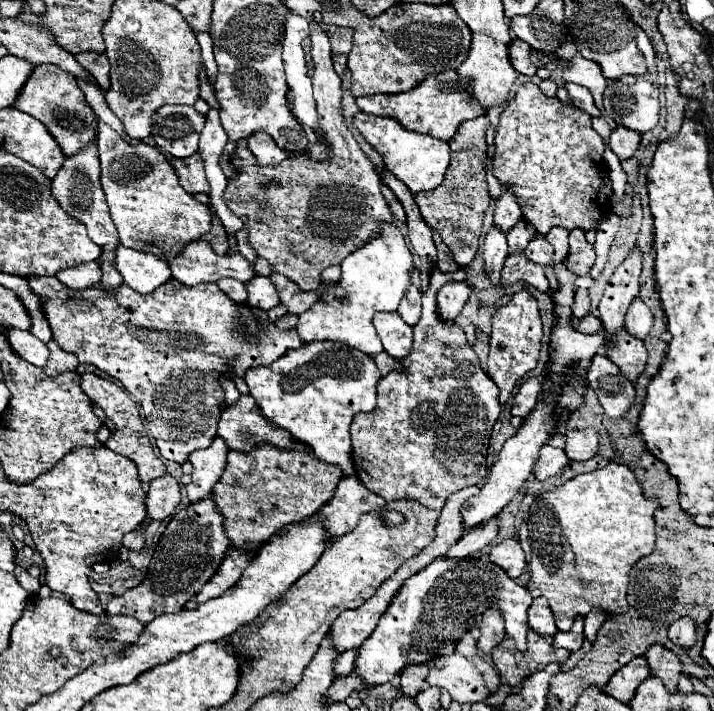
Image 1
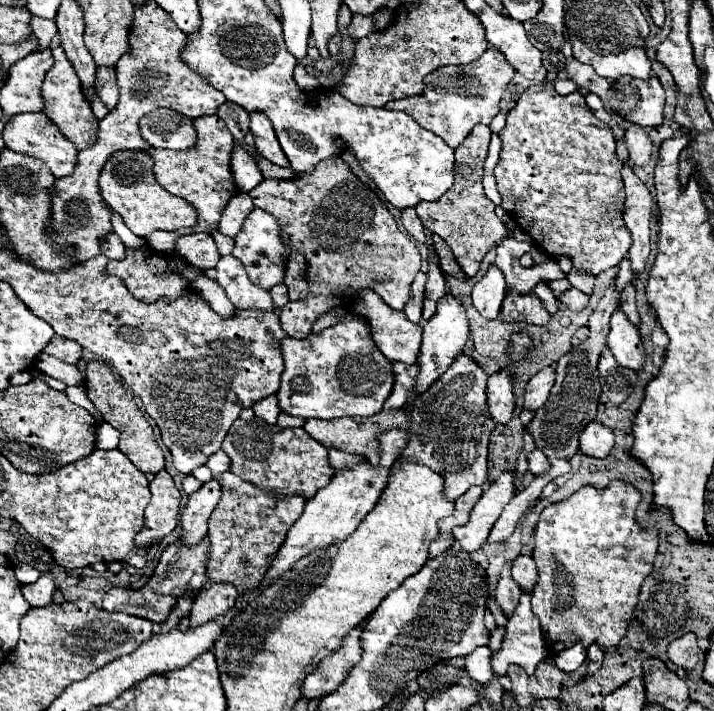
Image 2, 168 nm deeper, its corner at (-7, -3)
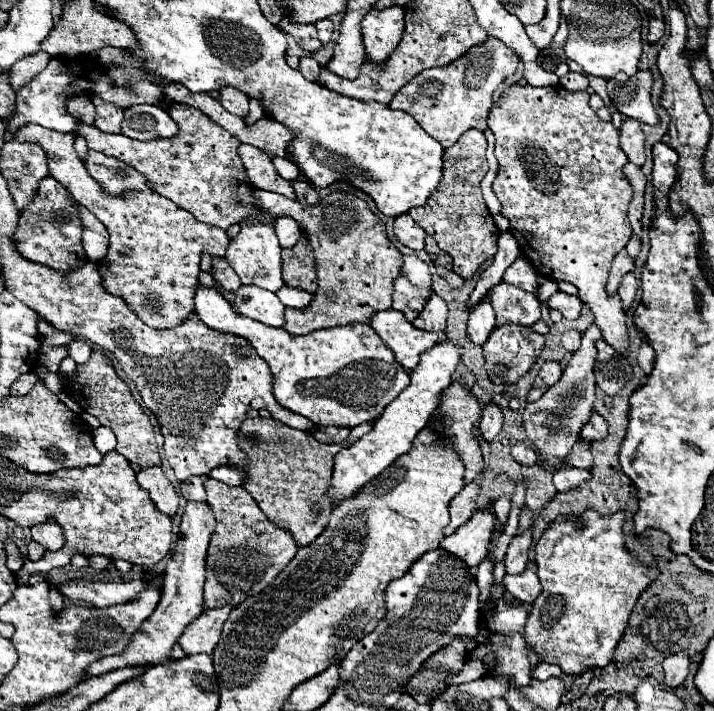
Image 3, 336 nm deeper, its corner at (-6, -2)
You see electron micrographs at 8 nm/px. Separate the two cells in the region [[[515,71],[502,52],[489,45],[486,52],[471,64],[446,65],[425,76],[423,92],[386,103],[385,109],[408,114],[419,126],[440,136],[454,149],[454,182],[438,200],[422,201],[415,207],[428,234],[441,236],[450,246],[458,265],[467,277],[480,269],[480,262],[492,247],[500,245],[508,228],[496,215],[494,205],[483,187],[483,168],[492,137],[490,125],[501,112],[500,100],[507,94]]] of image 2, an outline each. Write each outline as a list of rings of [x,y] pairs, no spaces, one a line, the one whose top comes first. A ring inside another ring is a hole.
[[[489,45],[486,52],[471,64],[446,65],[425,76],[423,92],[386,103],[385,109],[408,114],[419,126],[440,136],[452,149],[458,148],[468,133],[478,124],[490,125],[501,112],[500,100],[507,94],[515,71],[502,52]]]
[[[488,125],[474,126],[462,144],[454,149],[454,182],[451,188],[438,200],[422,201],[415,207],[428,234],[438,234],[446,241],[467,277],[473,277],[478,273],[482,258],[492,247],[500,245],[508,233],[508,228],[496,215],[496,205],[484,193],[483,168],[491,137],[492,131]]]

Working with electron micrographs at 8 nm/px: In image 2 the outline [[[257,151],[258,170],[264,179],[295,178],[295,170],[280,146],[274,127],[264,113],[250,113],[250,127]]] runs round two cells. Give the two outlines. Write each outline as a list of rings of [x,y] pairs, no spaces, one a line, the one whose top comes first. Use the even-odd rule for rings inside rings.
[[[250,113],[250,127],[259,157],[280,167],[290,167],[290,161],[280,146],[274,127],[264,113]]]
[[[263,157],[256,159],[258,170],[262,172],[264,179],[290,179],[295,178],[295,170],[292,167],[280,167],[272,164]]]

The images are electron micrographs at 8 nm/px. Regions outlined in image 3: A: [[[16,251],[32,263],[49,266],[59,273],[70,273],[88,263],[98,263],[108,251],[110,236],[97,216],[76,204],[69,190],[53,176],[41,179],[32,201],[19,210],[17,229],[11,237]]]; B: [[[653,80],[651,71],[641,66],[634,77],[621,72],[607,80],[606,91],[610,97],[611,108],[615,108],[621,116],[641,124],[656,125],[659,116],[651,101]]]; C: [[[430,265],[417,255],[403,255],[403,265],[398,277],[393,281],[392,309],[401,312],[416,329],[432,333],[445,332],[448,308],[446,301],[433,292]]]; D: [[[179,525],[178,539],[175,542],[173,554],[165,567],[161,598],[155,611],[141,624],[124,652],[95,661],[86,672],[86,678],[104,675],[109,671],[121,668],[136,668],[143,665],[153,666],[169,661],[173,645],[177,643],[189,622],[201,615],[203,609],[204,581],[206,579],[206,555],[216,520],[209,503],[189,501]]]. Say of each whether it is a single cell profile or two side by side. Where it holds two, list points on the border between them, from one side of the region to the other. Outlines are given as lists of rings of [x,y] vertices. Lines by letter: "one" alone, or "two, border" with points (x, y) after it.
A: two, border (75, 203), (74, 206), (81, 225), (82, 248), (88, 259)
B: one
C: two, border (434, 292), (423, 308), (412, 323)
D: one

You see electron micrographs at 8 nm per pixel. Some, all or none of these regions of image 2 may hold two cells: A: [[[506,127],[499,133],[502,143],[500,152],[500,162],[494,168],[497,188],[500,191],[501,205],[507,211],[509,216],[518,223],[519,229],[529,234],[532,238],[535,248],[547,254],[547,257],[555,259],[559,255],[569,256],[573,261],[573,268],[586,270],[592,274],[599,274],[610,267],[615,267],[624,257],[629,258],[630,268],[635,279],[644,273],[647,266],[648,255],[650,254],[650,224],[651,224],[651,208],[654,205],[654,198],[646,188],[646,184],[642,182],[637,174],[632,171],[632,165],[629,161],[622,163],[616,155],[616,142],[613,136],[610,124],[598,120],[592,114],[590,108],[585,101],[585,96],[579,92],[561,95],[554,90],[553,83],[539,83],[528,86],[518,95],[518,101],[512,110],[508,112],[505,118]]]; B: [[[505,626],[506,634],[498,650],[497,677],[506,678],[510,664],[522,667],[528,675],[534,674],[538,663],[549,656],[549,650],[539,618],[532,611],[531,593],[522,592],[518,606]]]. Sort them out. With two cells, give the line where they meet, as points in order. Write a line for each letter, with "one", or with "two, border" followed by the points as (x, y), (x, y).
A: two, border (623, 163), (620, 170), (624, 189), (622, 218), (631, 240), (626, 252), (627, 256)
B: one

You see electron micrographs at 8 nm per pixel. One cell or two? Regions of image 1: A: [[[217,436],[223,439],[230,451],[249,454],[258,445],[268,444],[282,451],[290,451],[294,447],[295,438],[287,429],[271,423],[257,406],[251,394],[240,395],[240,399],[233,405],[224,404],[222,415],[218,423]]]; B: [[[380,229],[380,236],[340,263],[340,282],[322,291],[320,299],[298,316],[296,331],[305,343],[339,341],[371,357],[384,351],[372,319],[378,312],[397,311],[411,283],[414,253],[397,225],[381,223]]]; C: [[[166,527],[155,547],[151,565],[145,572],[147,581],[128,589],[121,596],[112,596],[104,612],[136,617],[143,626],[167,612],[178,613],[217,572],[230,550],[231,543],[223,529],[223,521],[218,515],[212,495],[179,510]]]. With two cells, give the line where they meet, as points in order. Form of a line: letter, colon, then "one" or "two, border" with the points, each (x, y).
A: one
B: one
C: one

